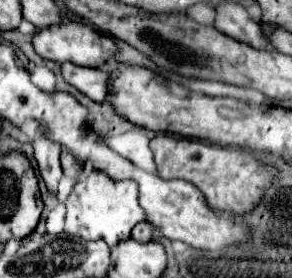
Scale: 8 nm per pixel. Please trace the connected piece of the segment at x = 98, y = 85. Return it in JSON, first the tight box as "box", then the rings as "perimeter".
{"box":[62,62,108,102],"perimeter":[[[64,62],[62,76],[68,84],[72,84],[96,102],[104,102],[108,96],[108,74],[100,68],[86,68],[72,62]]]}

